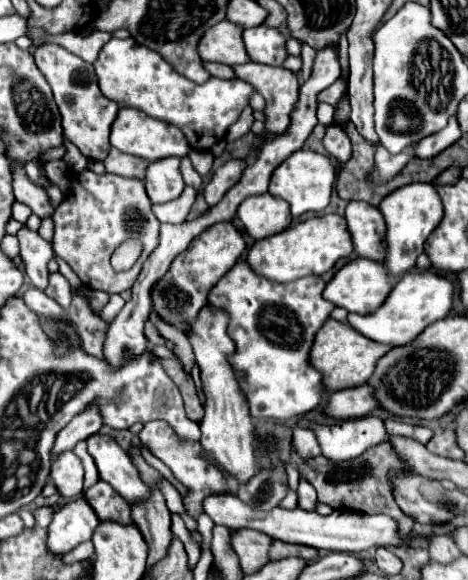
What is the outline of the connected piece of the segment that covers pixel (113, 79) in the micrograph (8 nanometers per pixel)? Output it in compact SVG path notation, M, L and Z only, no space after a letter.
M110 38L100 50L94 70L98 86L106 98L112 98L118 106L144 110L158 120L178 126L196 150L208 150L222 140L230 124L234 124L240 112L248 106L248 98L254 92L254 88L242 80L210 78L206 84L194 84L188 78L174 74L174 68L162 60L160 54L146 50L146 46L132 42L132 38Z

